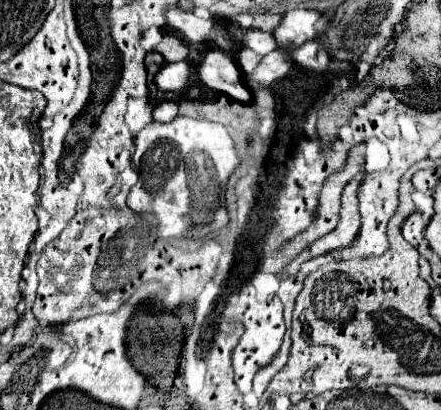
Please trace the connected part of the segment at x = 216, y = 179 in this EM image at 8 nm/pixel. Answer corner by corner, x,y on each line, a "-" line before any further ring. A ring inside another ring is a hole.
177,116
167,124
151,122
135,136
133,166
139,174
139,182
131,188
127,204
135,212
153,212
159,220
157,234
161,238
179,238
179,236
201,238
227,224
223,184
231,176
231,172
239,166
239,158
235,154
233,140
227,134
225,126
191,116

